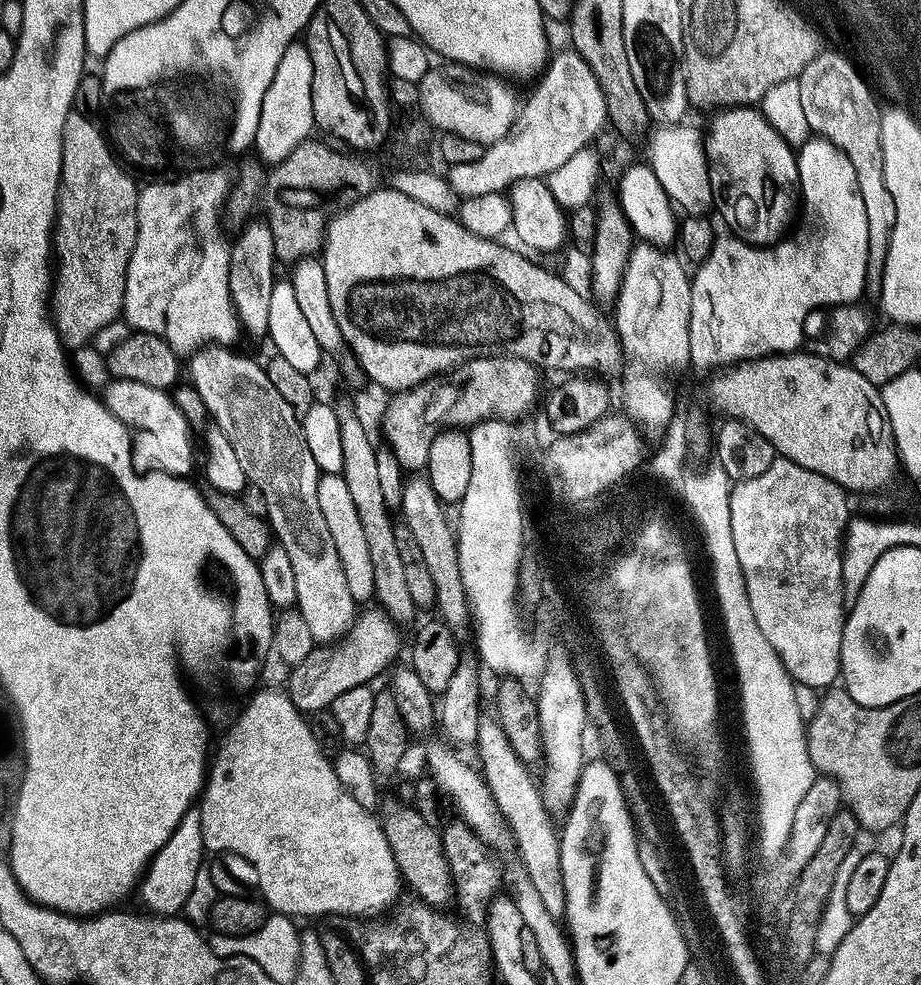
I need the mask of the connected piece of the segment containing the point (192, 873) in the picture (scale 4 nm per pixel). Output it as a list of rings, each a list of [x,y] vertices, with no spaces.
[[[190,810],[178,822],[174,834],[166,838],[166,846],[156,852],[138,885],[138,896],[153,916],[175,916],[183,913],[184,904],[194,890],[200,867],[206,864],[206,849],[202,842],[202,818],[199,811]]]

